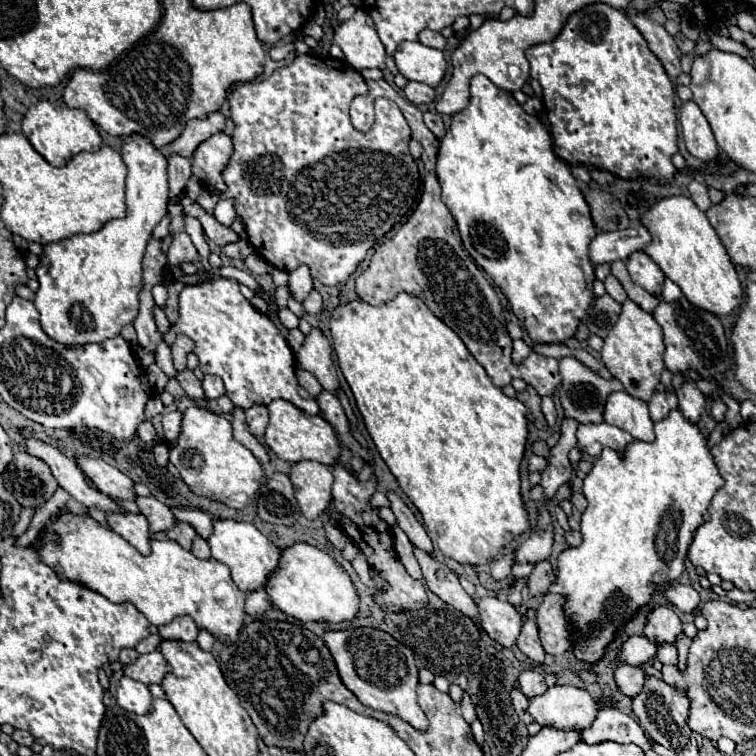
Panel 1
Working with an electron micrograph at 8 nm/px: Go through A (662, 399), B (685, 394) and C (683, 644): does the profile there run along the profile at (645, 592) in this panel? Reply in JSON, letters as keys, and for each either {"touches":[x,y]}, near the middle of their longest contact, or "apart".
{"A":{"touches":[666,416]},"B":{"touches":[684,417]},"C":"apart"}

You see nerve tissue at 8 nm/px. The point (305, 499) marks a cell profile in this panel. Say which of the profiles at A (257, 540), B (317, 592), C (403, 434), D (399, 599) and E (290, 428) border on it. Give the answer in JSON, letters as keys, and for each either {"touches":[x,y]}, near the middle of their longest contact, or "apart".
{"A":"apart","B":"apart","C":"apart","D":{"touches":[332,484]},"E":{"touches":[314,460]}}

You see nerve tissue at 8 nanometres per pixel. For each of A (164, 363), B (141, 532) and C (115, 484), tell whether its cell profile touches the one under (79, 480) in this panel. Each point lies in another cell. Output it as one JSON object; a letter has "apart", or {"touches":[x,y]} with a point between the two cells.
{"A":"apart","B":{"touches":[116,512]},"C":{"touches":[105,493]}}

